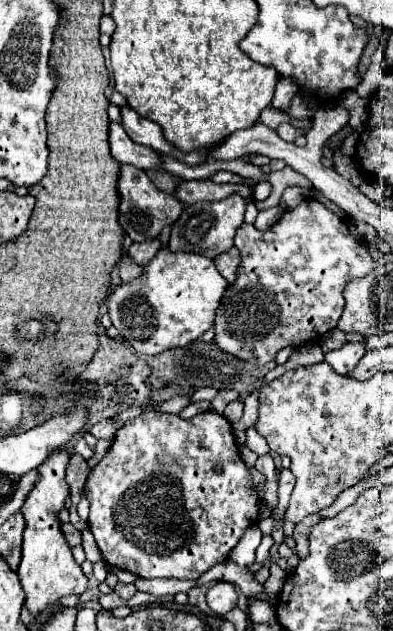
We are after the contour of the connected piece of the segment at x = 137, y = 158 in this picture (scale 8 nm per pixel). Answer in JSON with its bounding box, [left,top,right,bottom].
[108,122,162,170]

